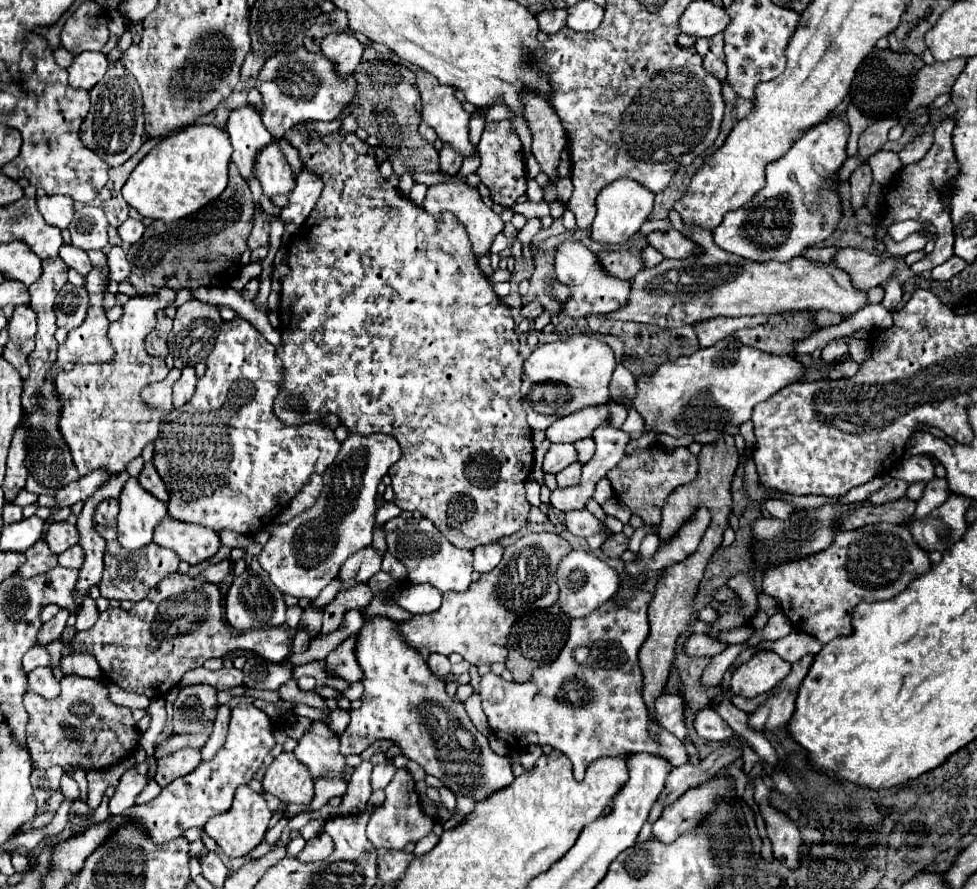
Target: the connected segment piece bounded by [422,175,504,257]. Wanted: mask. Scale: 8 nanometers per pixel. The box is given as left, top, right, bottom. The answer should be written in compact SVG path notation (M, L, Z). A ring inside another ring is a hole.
M458 175L446 177L442 183L432 185L432 187L428 189L428 193L426 193L426 199L424 199L422 207L424 207L428 213L432 213L432 215L444 213L444 211L454 213L454 215L458 217L458 221L466 227L476 257L482 257L482 255L490 253L490 245L492 245L494 237L496 237L496 235L502 231L502 227L504 227L500 215L496 215L490 207L484 205L478 189L476 189L476 187L470 187L470 185L466 183L466 179L462 179L462 177L458 177Z

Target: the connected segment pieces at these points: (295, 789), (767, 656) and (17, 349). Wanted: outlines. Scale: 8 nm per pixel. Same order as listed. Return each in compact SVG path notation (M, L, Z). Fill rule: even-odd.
M284 751L266 767L262 787L286 805L310 805L314 797L312 775L308 775L308 769L296 759L294 753Z
M760 651L734 671L730 691L742 697L762 695L776 687L790 673L790 667L774 651Z
M30 305L16 307L12 319L8 321L8 343L4 347L2 357L20 371L22 377L28 377L28 355L34 351L34 335L36 335L36 313Z

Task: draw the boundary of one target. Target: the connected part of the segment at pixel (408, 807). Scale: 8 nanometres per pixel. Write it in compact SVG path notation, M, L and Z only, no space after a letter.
M398 769L394 779L384 791L386 791L386 801L382 807L374 809L368 823L368 839L374 843L376 849L402 849L406 847L406 843L418 841L424 835L432 833L434 819L424 815L418 801L418 793L414 789L414 779L406 769Z

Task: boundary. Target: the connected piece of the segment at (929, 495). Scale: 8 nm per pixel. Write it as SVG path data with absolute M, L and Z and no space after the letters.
M932 479L930 483L926 483L924 495L922 495L922 499L918 501L916 515L910 519L910 523L912 523L914 519L924 519L932 509L940 507L940 505L946 501L948 495L950 495L950 491L948 491L946 479Z

